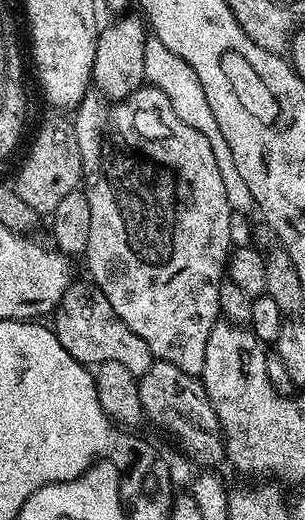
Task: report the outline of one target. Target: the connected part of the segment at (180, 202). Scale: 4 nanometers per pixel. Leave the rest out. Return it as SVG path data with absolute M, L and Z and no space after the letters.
M141 87L121 101L111 102L99 95L83 97L74 110L74 124L78 151L84 160L82 188L86 199L90 201L90 243L86 254L89 274L87 273L87 276L92 284L100 288L102 295L110 299L110 307L114 307L114 315L118 315L118 319L122 319L122 323L126 323L126 327L130 327L134 335L138 335L147 343L155 360L174 363L174 367L182 367L182 371L193 375L203 374L206 363L206 339L210 339L210 331L216 326L221 316L218 291L220 282L225 280L226 262L233 248L230 237L230 217L233 209L227 202L225 184L210 144L201 132L180 121L161 90L151 87Z

